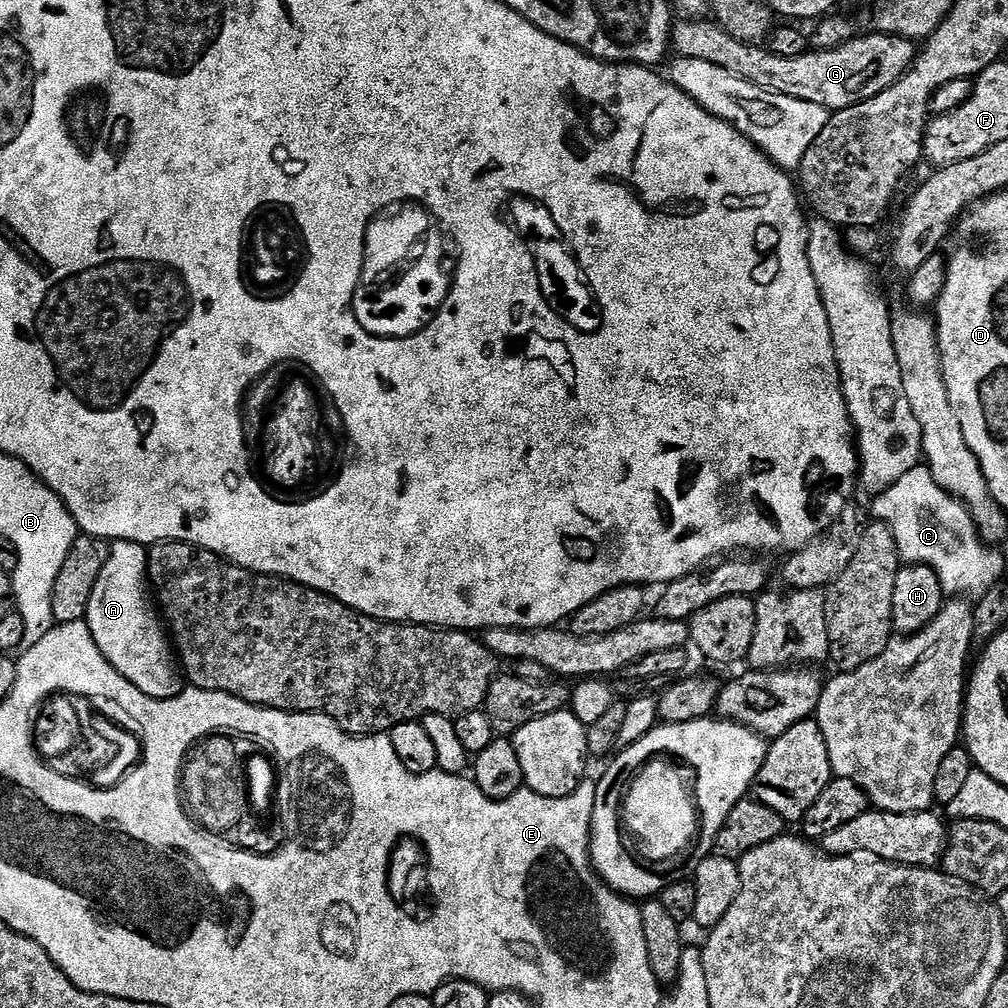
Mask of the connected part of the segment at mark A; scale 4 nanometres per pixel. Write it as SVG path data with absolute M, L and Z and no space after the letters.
M129 540L112 544L110 558L106 558L106 566L102 566L98 582L94 582L86 619L94 642L98 642L98 650L102 650L110 666L114 666L122 678L134 682L142 694L169 700L183 693L186 680L173 641L150 595L148 548L145 545Z

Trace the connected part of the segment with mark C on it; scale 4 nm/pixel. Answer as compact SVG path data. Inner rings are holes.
M927 466L910 470L910 474L898 478L890 490L875 497L871 504L876 515L873 517L890 526L901 561L930 566L930 570L938 574L938 582L942 582L945 597L978 598L986 594L990 586L1005 579L1003 554L980 539L967 508L934 482Z

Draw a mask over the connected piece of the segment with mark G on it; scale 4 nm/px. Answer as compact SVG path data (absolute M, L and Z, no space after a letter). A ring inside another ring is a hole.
M680 18L673 23L670 48L677 57L700 58L705 62L712 62L714 66L728 70L730 74L740 79L745 79L762 90L789 95L790 98L802 99L804 102L814 102L815 105L828 108L830 113L841 112L850 106L854 106L863 100L874 98L882 94L898 78L902 78L905 72L912 67L916 58L917 45L911 40L901 36L885 36L883 34L871 34L872 36L853 35L842 46L837 48L822 48L819 50L807 50L797 57L783 57L772 51L771 47L759 44L747 44L738 42L738 38L730 38L726 30L722 30L719 24L708 18Z

